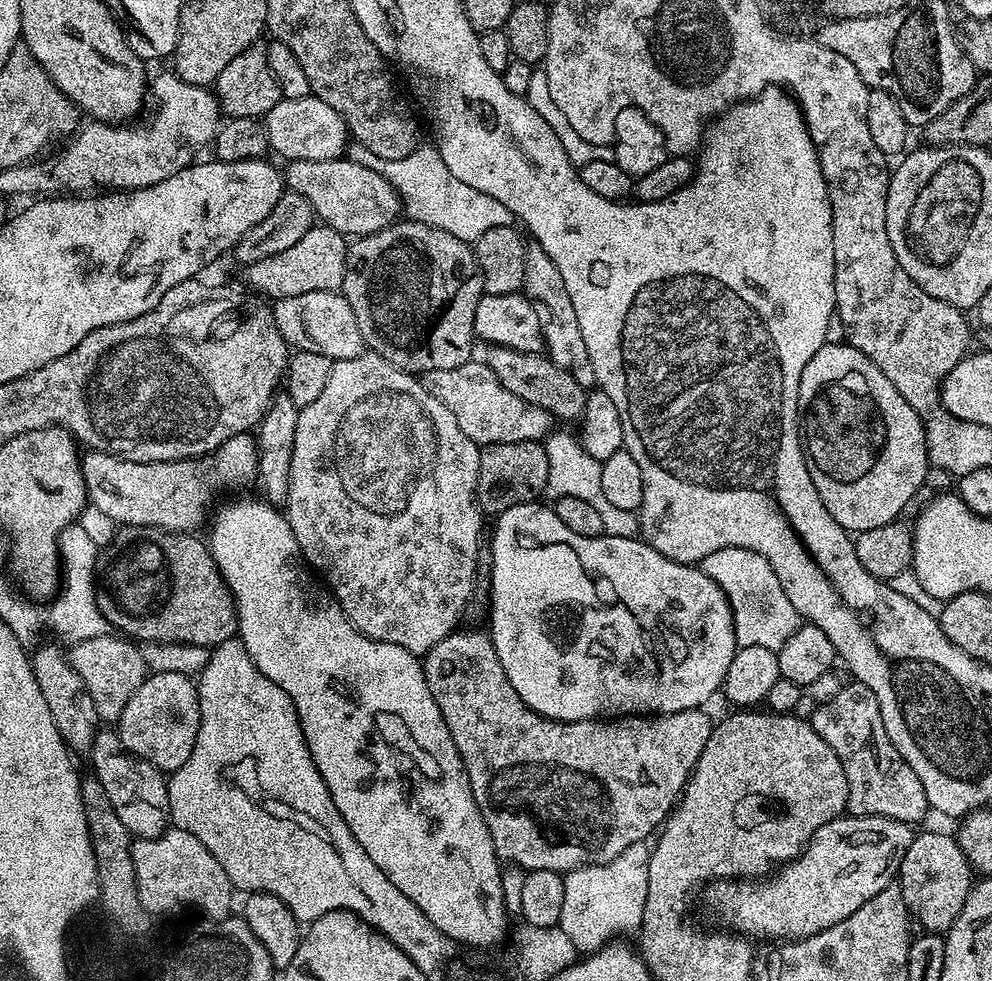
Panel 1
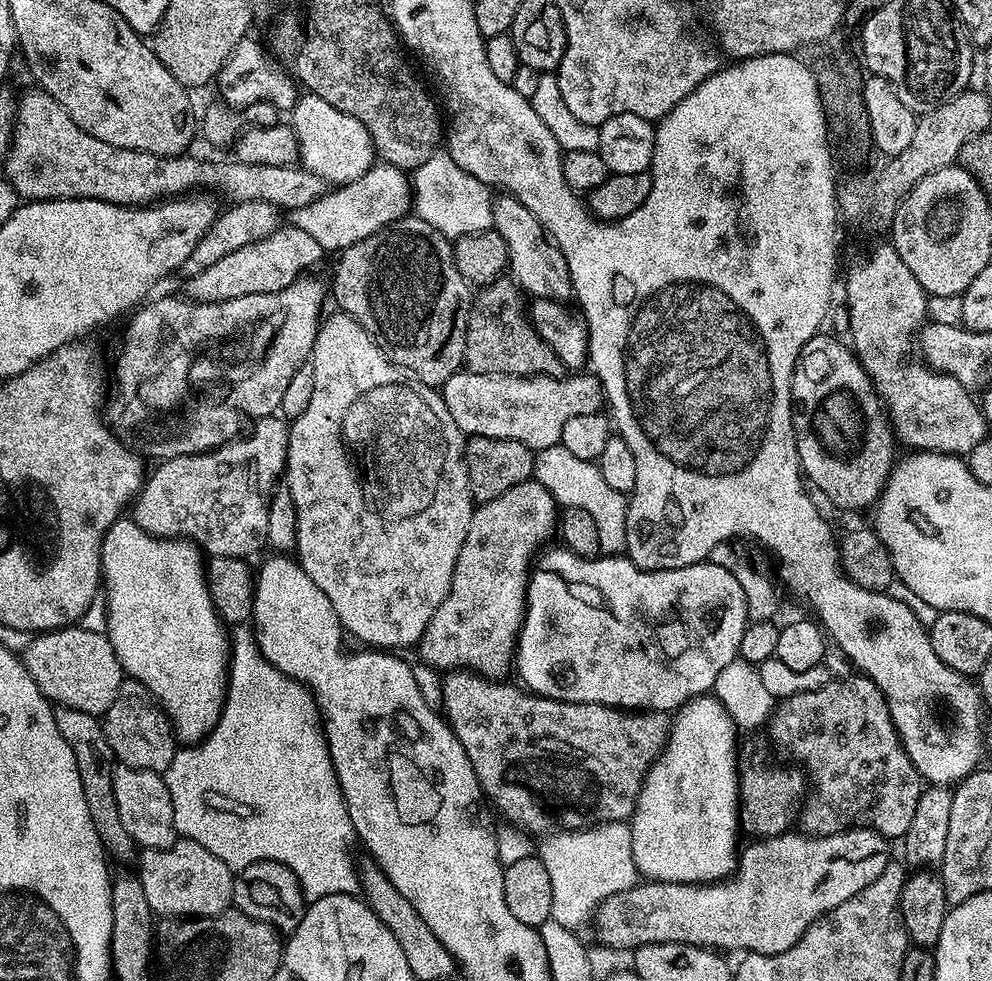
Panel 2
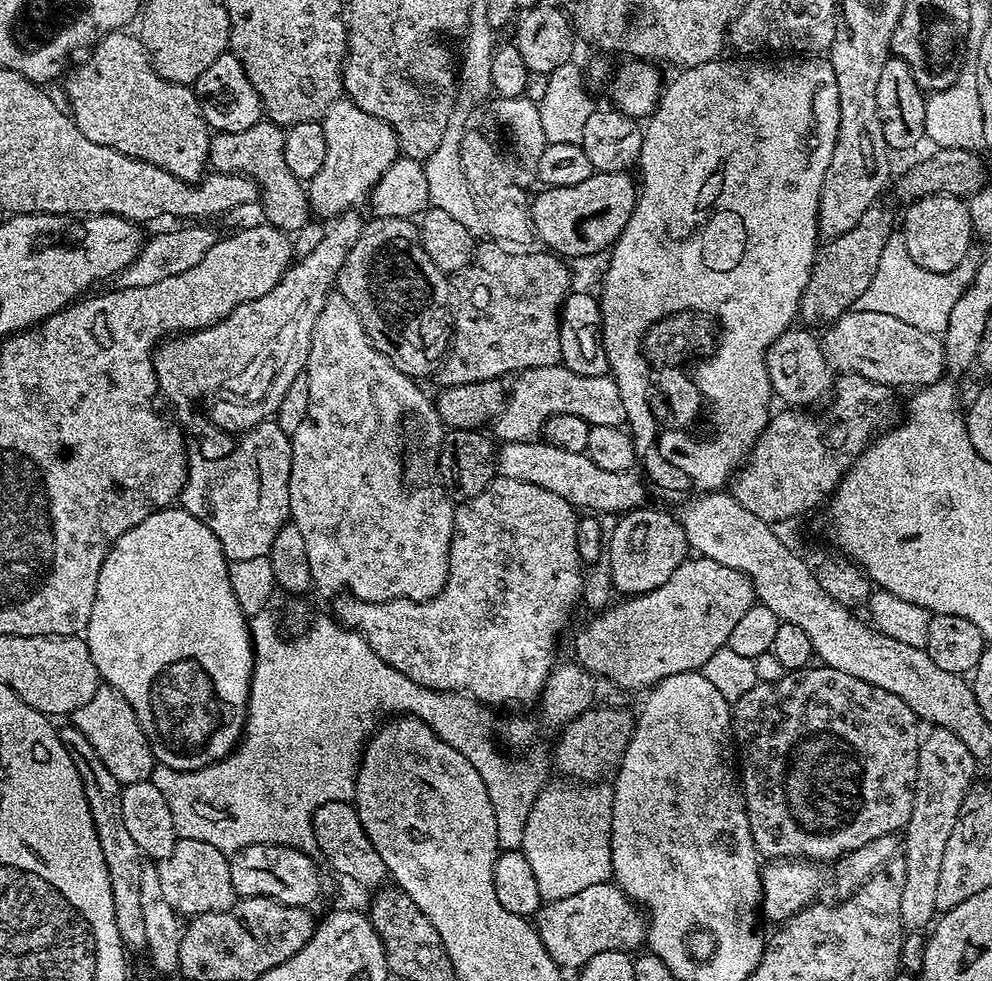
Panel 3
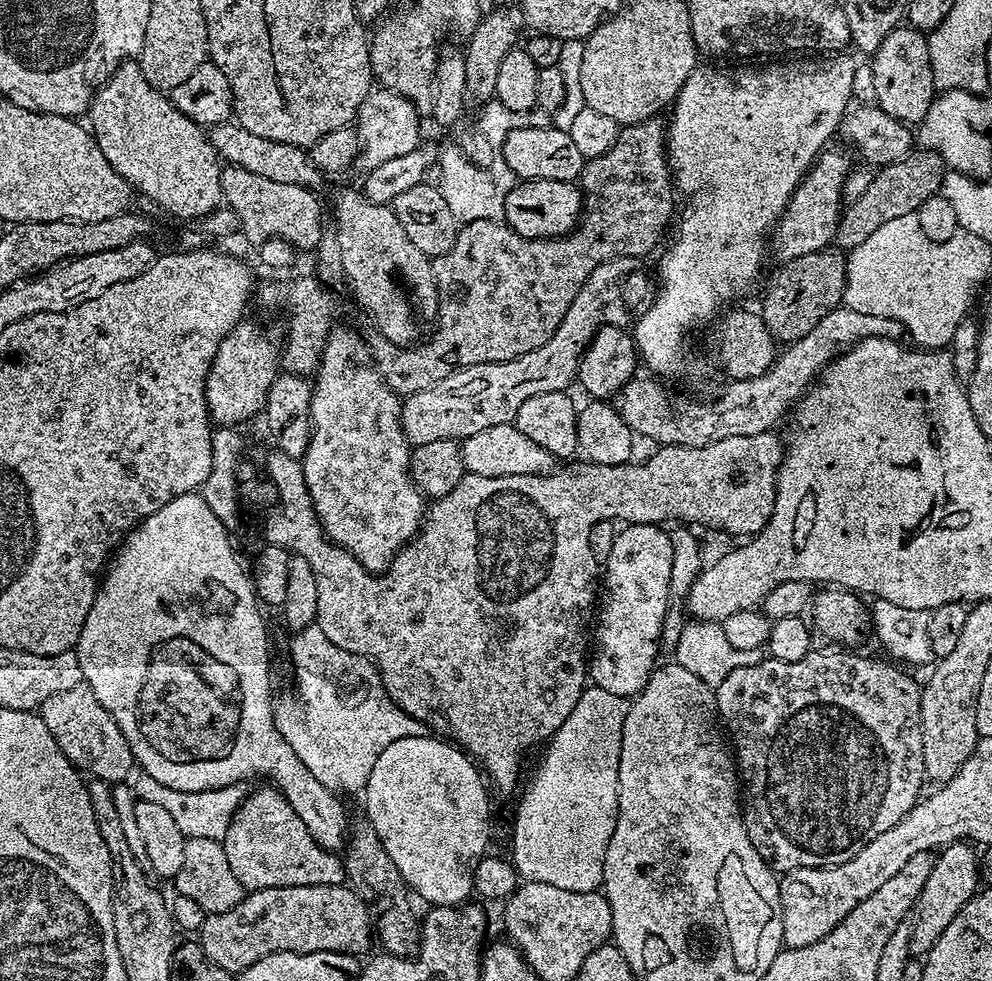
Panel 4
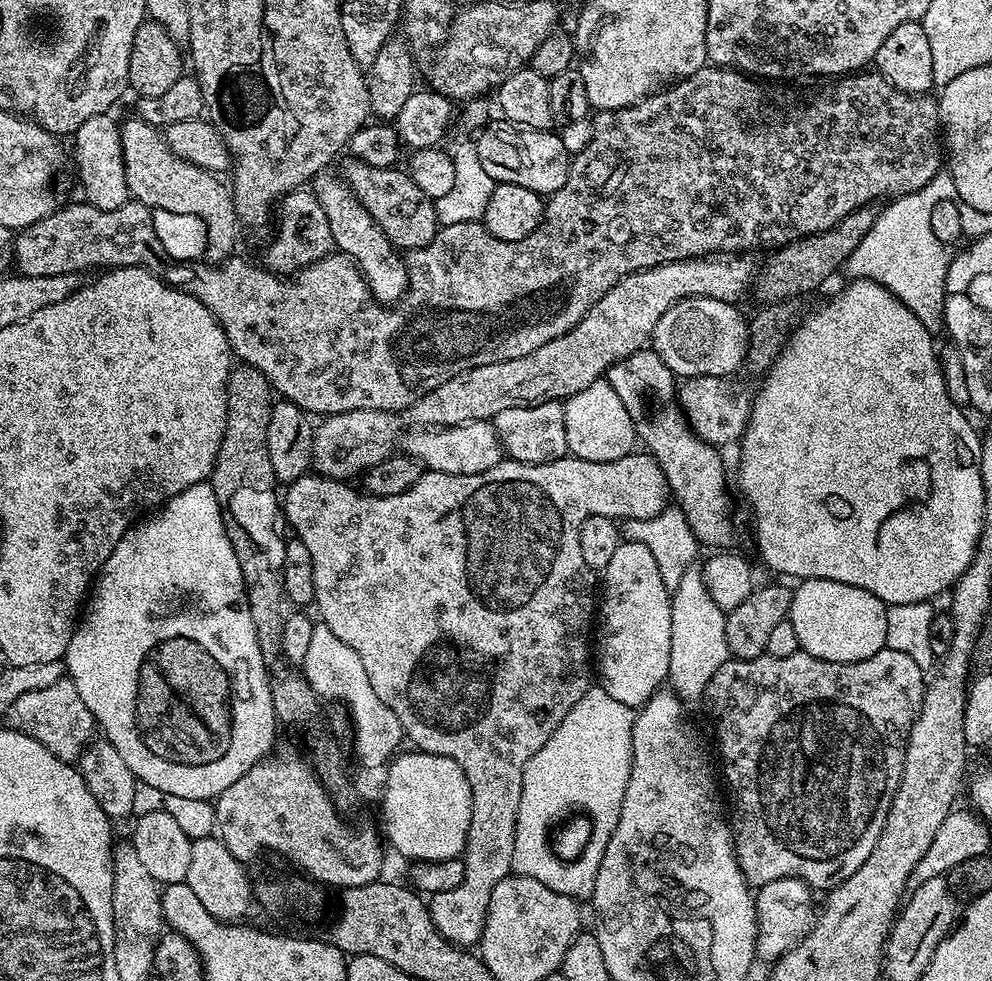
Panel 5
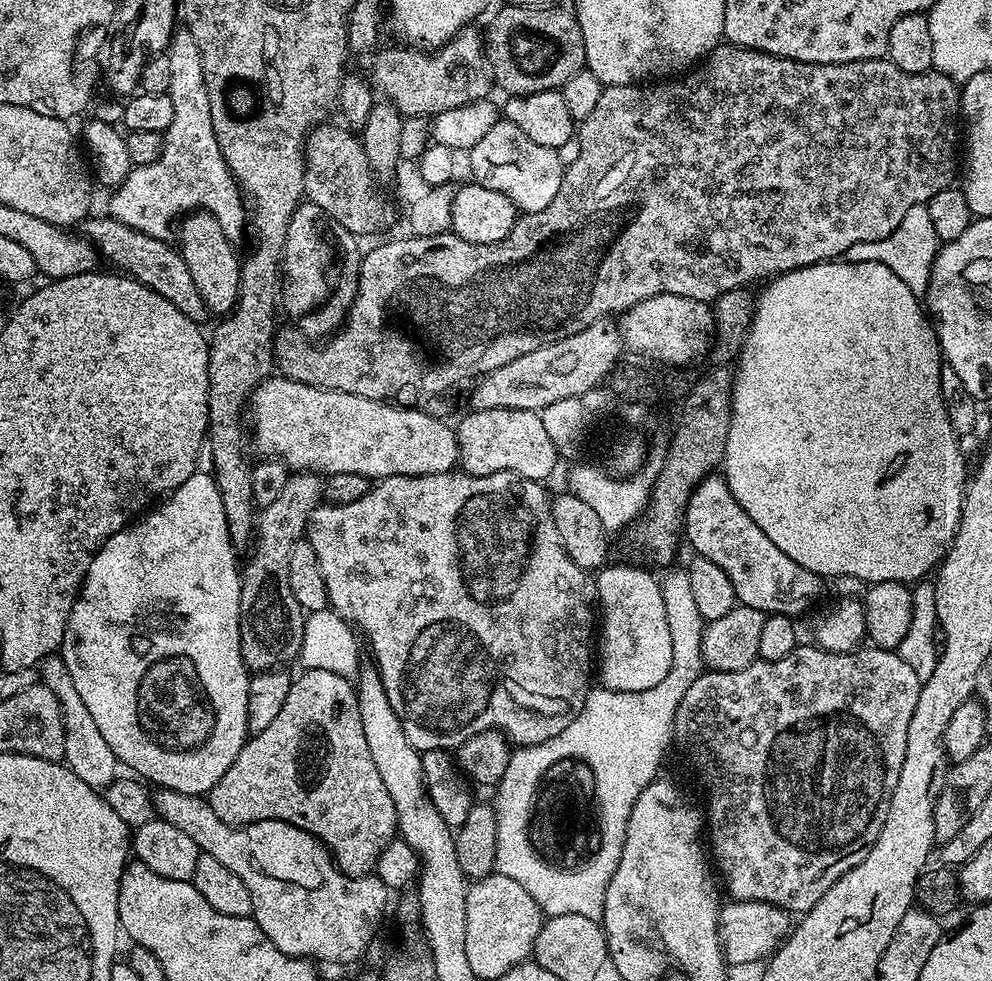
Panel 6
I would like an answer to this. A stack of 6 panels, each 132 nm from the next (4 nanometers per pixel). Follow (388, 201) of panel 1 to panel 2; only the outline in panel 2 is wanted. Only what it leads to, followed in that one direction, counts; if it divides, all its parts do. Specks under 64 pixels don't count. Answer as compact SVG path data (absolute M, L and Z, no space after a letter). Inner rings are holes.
M35 91L19 97L12 144L2 160L3 175L17 197L25 201L90 198L111 204L147 206L183 197L193 190L221 188L232 202L270 202L281 210L295 210L307 208L326 192L325 180L296 164L211 164L193 154L159 156L142 150L115 148L94 138L91 131L84 129L83 132L78 121L70 118L50 93Z

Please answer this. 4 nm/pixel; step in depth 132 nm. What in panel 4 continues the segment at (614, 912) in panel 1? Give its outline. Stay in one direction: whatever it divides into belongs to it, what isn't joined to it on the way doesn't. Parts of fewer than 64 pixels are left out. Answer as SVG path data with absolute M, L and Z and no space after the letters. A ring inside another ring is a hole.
M595 686L585 687L566 722L562 722L560 729L547 741L544 757L528 789L519 793L520 805L512 824L510 859L521 881L546 882L550 886L559 886L561 890L575 892L594 892L603 885L604 859L618 814L618 762L628 706L629 701L623 696Z

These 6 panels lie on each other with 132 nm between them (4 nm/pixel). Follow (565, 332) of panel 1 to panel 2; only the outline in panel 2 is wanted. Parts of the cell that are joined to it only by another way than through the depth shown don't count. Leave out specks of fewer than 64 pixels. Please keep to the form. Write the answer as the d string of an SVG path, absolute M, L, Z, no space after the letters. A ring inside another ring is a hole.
M500 194L493 199L492 228L502 238L502 242L506 242L507 271L521 293L542 300L568 302L573 299L570 270L562 250L553 244L552 237L540 225L538 218L534 218L534 214L530 214L530 210L526 210L518 198Z

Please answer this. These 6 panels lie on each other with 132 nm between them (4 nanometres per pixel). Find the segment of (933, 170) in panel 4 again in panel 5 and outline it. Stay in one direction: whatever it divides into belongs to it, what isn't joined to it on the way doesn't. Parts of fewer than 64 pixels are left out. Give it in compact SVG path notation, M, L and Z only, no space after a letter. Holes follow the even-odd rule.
M869 206L854 210L838 222L829 232L819 232L813 236L803 236L800 240L777 247L771 253L768 265L761 267L754 277L754 293L760 299L761 305L779 304L791 301L791 296L799 292L812 292L819 284L824 284L837 271L843 269L844 263L854 254L858 242L866 238L870 226L878 219L875 207Z

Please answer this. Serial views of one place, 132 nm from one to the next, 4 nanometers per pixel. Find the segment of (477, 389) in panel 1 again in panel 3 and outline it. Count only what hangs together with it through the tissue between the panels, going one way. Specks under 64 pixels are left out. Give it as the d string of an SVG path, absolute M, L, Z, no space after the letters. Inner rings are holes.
M563 363L541 368L527 368L519 373L516 380L506 392L504 408L494 421L495 439L500 442L526 442L537 439L543 433L544 424L554 414L574 414L582 418L590 426L621 426L626 421L626 406L622 406L622 394L618 394L618 386L611 375L587 376L574 374L574 370L564 367Z

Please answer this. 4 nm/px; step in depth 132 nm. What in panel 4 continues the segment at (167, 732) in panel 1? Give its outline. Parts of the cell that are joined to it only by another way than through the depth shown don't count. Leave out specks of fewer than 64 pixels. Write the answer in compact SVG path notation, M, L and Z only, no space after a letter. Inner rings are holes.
M81 682L70 690L62 690L62 694L46 698L46 702L40 704L38 714L42 722L46 722L46 730L54 734L54 742L58 742L62 754L66 754L81 773L104 780L110 786L127 781L134 767L132 751L122 730L118 730L118 722L114 722L106 706L94 698L94 690L89 684Z

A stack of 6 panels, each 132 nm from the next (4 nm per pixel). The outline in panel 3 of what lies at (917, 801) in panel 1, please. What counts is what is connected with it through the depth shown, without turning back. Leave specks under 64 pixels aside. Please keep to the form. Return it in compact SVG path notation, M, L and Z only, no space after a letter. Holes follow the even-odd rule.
M809 666L799 668L797 672L785 672L782 678L774 682L758 682L731 705L731 710L732 735L735 747L738 749L738 768L742 773L744 805L748 811L750 834L754 838L756 851L761 857L772 862L778 860L836 862L840 857L847 856L849 852L858 850L858 846L866 846L866 842L874 842L874 838L891 836L907 828L916 793L916 767L922 731L920 732L921 725L918 723L918 717L912 713L910 706L906 706L906 702L902 702L902 698L898 698L898 694L890 694L890 690L870 686L870 682L850 678L850 674L842 674L842 670Z

